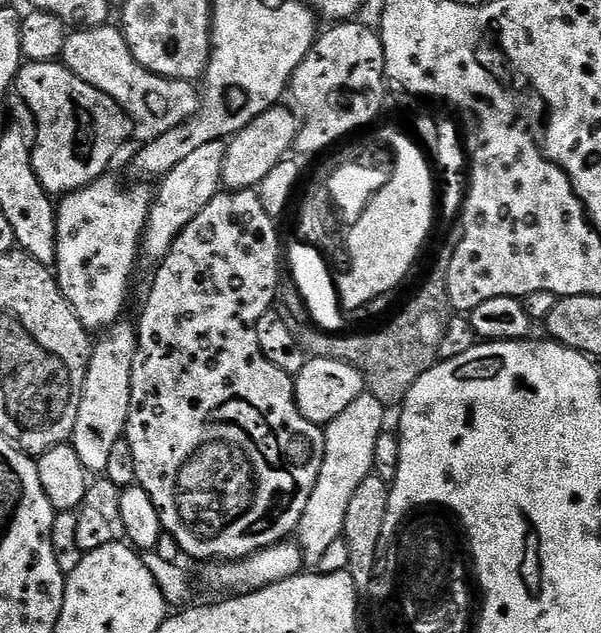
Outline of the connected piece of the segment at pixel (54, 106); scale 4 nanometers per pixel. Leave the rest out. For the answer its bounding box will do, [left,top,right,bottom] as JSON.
[16,61,131,196]

